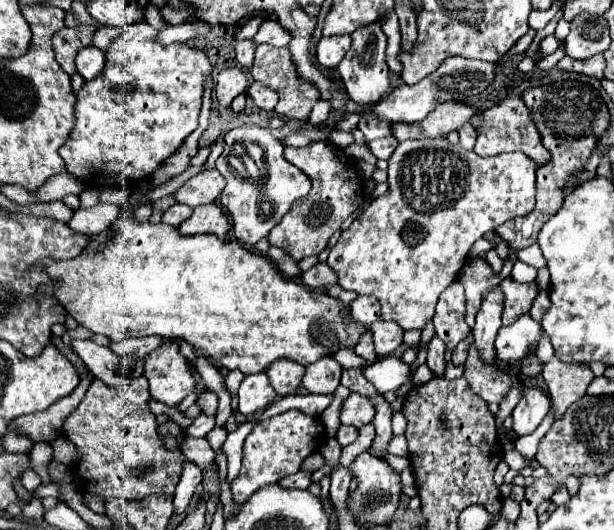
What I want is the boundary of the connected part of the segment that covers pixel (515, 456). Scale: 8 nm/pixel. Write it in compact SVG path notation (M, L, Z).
M511 449L511 451L505 451L505 461L509 463L509 467L511 469L515 469L517 473L521 473L527 465L531 465L535 459L525 459L521 453L517 453L515 449Z

